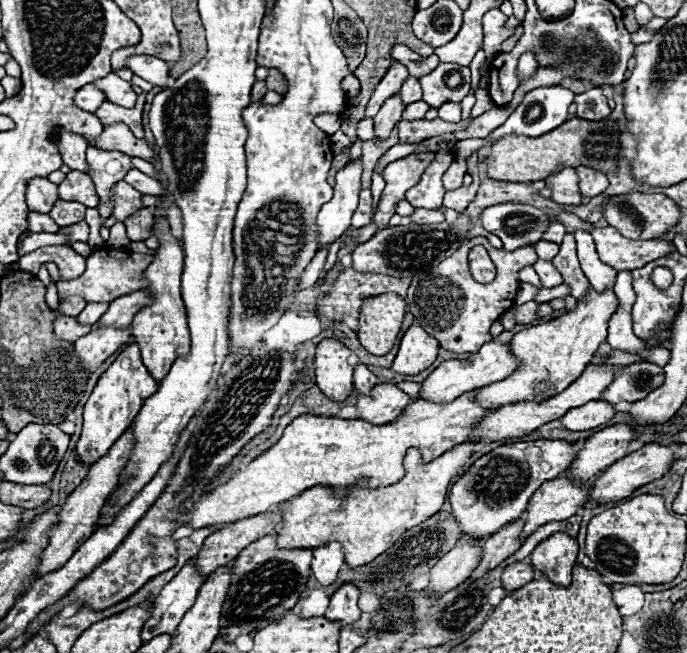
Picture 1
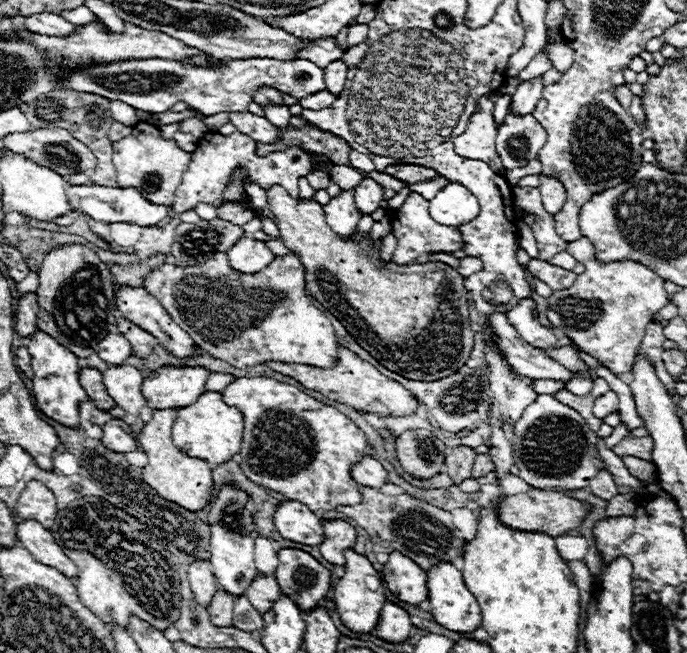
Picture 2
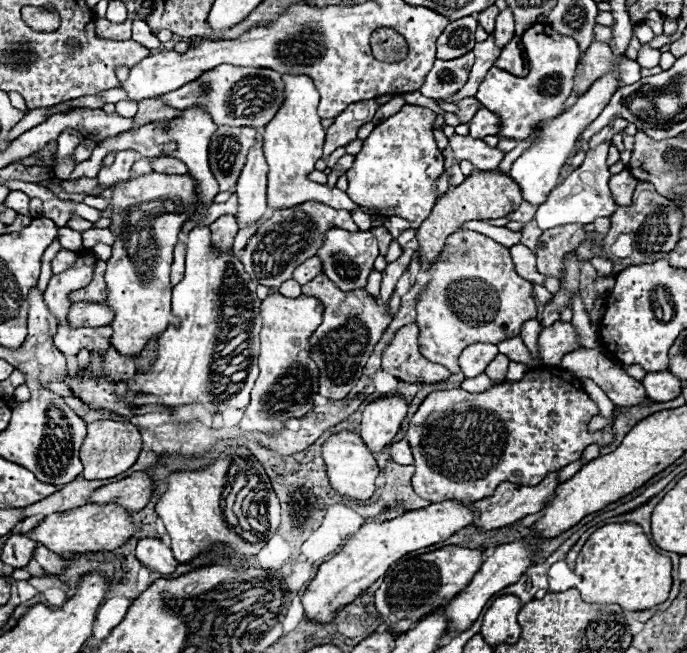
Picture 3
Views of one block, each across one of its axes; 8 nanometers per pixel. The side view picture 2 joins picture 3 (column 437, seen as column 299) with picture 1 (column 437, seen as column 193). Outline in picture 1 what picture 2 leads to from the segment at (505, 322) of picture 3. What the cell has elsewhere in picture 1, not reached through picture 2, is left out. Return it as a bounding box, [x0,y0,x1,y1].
[408,236,538,354]

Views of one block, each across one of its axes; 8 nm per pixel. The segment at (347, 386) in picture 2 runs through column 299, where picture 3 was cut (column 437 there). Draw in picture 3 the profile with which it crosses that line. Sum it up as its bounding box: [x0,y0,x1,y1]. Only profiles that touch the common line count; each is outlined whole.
[382,324,450,384]

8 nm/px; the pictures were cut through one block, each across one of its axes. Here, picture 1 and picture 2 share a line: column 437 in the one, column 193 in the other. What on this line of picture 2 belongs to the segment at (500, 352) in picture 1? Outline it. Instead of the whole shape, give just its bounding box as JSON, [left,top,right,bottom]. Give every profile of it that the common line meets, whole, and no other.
[142,366,210,410]

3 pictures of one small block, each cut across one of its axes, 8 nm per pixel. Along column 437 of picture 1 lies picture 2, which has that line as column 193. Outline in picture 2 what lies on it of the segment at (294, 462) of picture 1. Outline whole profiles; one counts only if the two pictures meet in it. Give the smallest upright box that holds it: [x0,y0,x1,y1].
[172,392,244,466]

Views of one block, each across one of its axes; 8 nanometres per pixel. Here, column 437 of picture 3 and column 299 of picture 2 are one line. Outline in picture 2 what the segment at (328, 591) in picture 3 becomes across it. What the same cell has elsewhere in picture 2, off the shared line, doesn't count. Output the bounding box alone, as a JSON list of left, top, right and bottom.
[274,500,324,546]

